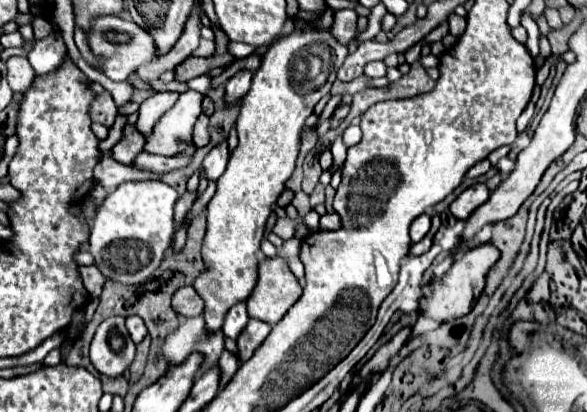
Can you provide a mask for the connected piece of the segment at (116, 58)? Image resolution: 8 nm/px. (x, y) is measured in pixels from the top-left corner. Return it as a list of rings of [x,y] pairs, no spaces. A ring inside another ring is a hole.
[[[95,16],[91,20],[91,30],[87,32],[87,44],[93,52],[99,70],[111,80],[127,80],[127,76],[143,64],[149,64],[155,58],[155,44],[151,36],[135,26],[135,22],[127,22],[117,16]]]

